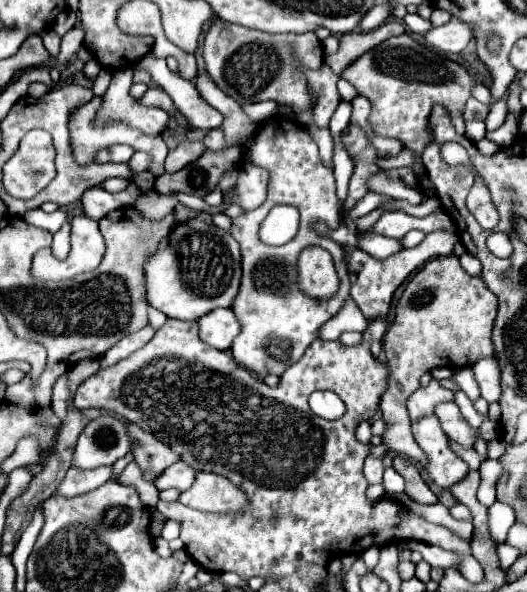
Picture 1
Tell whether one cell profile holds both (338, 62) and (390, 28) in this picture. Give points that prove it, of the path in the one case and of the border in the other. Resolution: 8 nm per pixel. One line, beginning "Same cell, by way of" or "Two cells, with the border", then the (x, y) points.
Same cell, by way of (364, 42)

